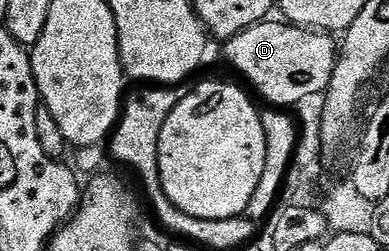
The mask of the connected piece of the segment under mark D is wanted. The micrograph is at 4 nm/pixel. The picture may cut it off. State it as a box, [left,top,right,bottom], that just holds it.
[223,21,338,108]

